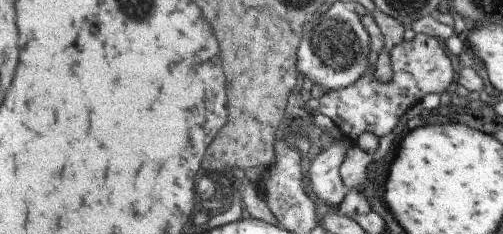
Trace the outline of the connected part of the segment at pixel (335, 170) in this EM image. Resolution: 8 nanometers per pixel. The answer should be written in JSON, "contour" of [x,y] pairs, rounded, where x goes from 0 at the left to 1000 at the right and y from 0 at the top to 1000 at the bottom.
{"contour":[[[686,581],[678,598],[668,598],[622,679],[614,726],[618,739],[614,782],[620,786],[622,821],[646,859],[650,880],[660,876],[660,889],[670,889],[694,821],[688,791],[680,782],[674,722],[700,611]]]}

